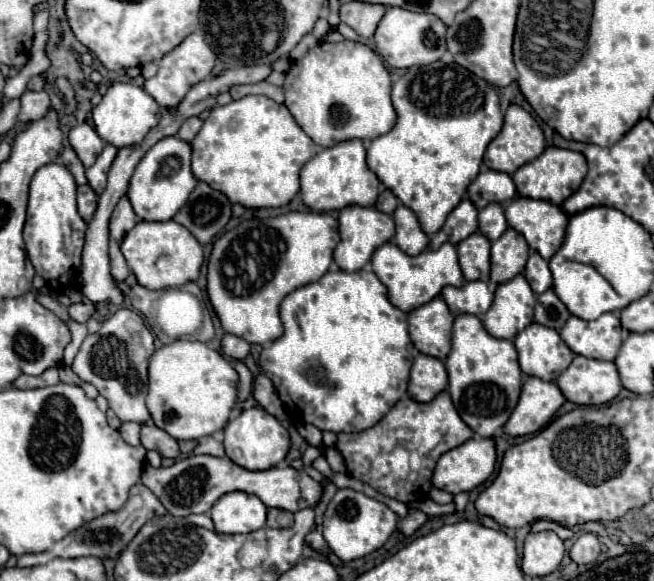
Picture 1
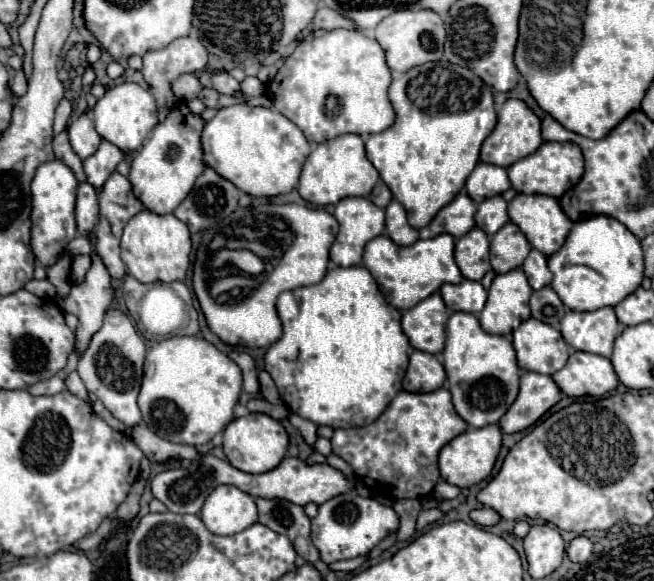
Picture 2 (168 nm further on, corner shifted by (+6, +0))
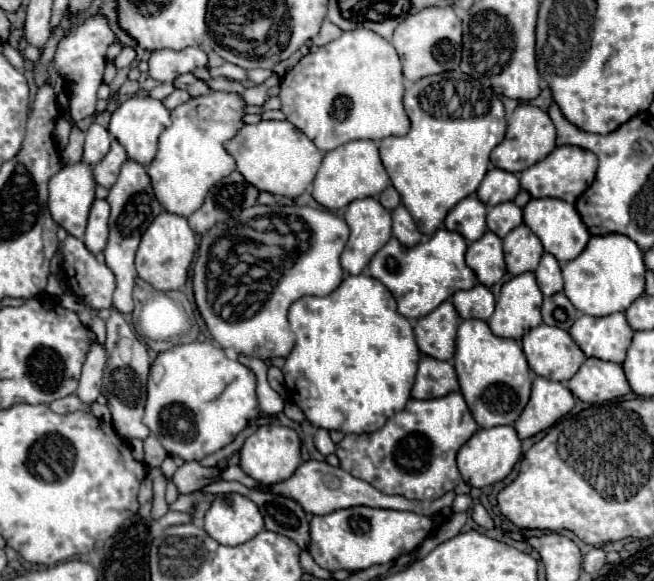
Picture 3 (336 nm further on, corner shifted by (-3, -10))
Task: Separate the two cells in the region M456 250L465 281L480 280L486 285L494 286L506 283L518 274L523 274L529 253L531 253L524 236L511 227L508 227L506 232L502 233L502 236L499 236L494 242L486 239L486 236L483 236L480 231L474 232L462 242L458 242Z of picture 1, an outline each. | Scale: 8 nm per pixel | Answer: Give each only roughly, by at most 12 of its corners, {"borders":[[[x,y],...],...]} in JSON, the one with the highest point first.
{"borders":[[[508,227],[491,242],[491,284],[523,274],[531,249]],[[477,231],[456,250],[465,281],[490,285],[491,241]]]}

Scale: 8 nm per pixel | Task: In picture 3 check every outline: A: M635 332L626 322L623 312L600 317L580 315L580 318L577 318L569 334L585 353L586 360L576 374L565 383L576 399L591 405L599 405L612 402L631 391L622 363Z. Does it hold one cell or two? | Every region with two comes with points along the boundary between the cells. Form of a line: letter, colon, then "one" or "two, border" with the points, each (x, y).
A: two, border (586, 357), (598, 357), (621, 364)

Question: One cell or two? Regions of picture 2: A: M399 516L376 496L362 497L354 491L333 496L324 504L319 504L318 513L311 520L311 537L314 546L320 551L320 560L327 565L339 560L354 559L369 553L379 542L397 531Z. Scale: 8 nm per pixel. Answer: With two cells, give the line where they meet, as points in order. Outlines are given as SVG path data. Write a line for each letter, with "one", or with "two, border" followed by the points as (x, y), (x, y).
A: one

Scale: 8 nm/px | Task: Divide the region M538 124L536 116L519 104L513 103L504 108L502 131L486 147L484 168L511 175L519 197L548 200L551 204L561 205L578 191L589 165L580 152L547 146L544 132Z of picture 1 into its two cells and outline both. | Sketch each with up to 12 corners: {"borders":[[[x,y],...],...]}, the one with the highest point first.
{"borders":[[[504,108],[484,168],[512,175],[547,145],[536,116]],[[552,145],[511,177],[519,197],[561,205],[588,167]]]}

